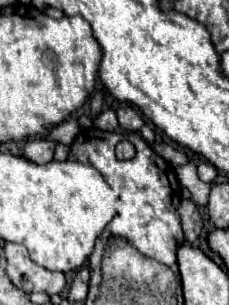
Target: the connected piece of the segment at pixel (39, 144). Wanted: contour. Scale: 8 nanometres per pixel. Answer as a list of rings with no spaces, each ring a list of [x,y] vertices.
[[[36,139],[24,145],[22,149],[22,157],[28,157],[28,161],[36,161],[38,165],[44,165],[48,161],[52,161],[54,155],[54,141],[44,141],[44,139]]]

